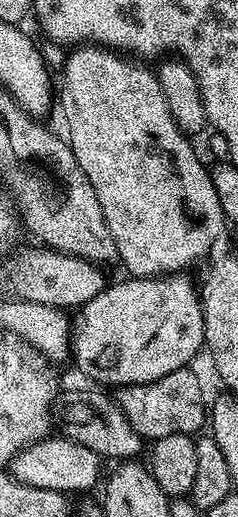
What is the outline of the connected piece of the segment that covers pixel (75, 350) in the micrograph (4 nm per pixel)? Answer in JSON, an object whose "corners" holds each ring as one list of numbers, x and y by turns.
{"corners":[[183,275,164,277,129,277,125,281,106,284,95,299,76,310,71,321,71,361,85,377,101,385,142,385,171,371,179,371,194,363,193,356,205,344,205,324,198,290]]}

